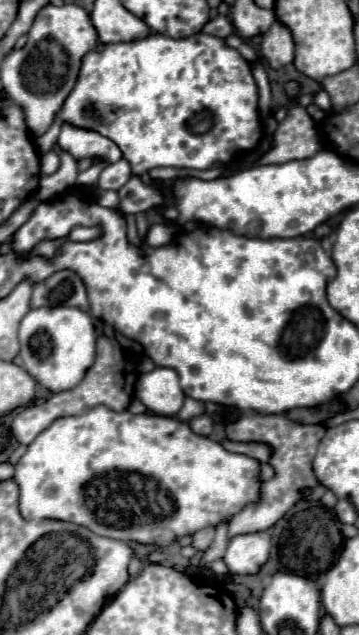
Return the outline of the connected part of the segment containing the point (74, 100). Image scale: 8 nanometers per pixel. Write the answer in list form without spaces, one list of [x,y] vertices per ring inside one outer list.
[[[152,33],[134,43],[108,43],[90,51],[82,59],[80,77],[56,115],[52,127],[34,143],[40,155],[56,145],[60,123],[76,123],[76,127],[92,127],[112,139],[130,161],[132,173],[140,175],[154,167],[176,169],[210,169],[212,165],[228,165],[238,153],[252,151],[262,139],[262,123],[258,113],[258,87],[250,73],[248,61],[222,39],[196,33],[184,39],[172,39]]]

